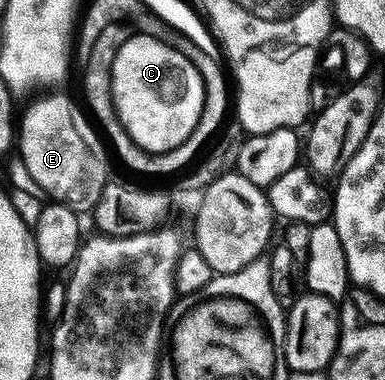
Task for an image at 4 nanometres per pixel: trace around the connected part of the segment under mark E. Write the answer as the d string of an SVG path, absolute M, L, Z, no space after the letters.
M45 96L42 100L37 100L33 105L30 106L29 109L25 112L25 117L20 117L19 120L19 148L21 144L21 160L25 163L25 172L30 176L31 179L34 180L35 183L38 184L39 187L42 188L43 191L49 195L48 199L50 201L65 204L72 212L78 214L89 214L92 213L93 209L96 208L97 203L99 202L99 194L103 194L103 186L105 184L110 183L111 176L109 176L109 172L105 169L105 164L100 160L99 157L93 153L93 148L91 145L85 141L85 136L81 133L81 128L77 125L77 116L73 113L73 104L68 100L65 96Z

